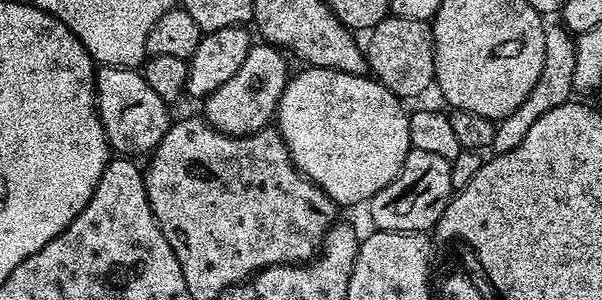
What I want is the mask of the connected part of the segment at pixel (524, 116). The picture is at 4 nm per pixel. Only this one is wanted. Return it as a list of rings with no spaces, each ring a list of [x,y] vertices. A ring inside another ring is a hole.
[[[561,24],[551,25],[547,29],[544,36],[544,68],[540,72],[540,80],[536,80],[536,88],[532,88],[528,100],[524,100],[524,104],[520,104],[520,108],[516,108],[516,112],[512,112],[497,123],[492,145],[494,154],[512,152],[512,148],[516,148],[516,144],[520,144],[520,140],[524,140],[524,136],[528,136],[532,124],[536,124],[536,120],[540,120],[540,116],[544,116],[544,112],[552,112],[552,108],[560,108],[560,104],[571,101],[574,94],[572,71],[576,68],[575,41],[575,35]]]

